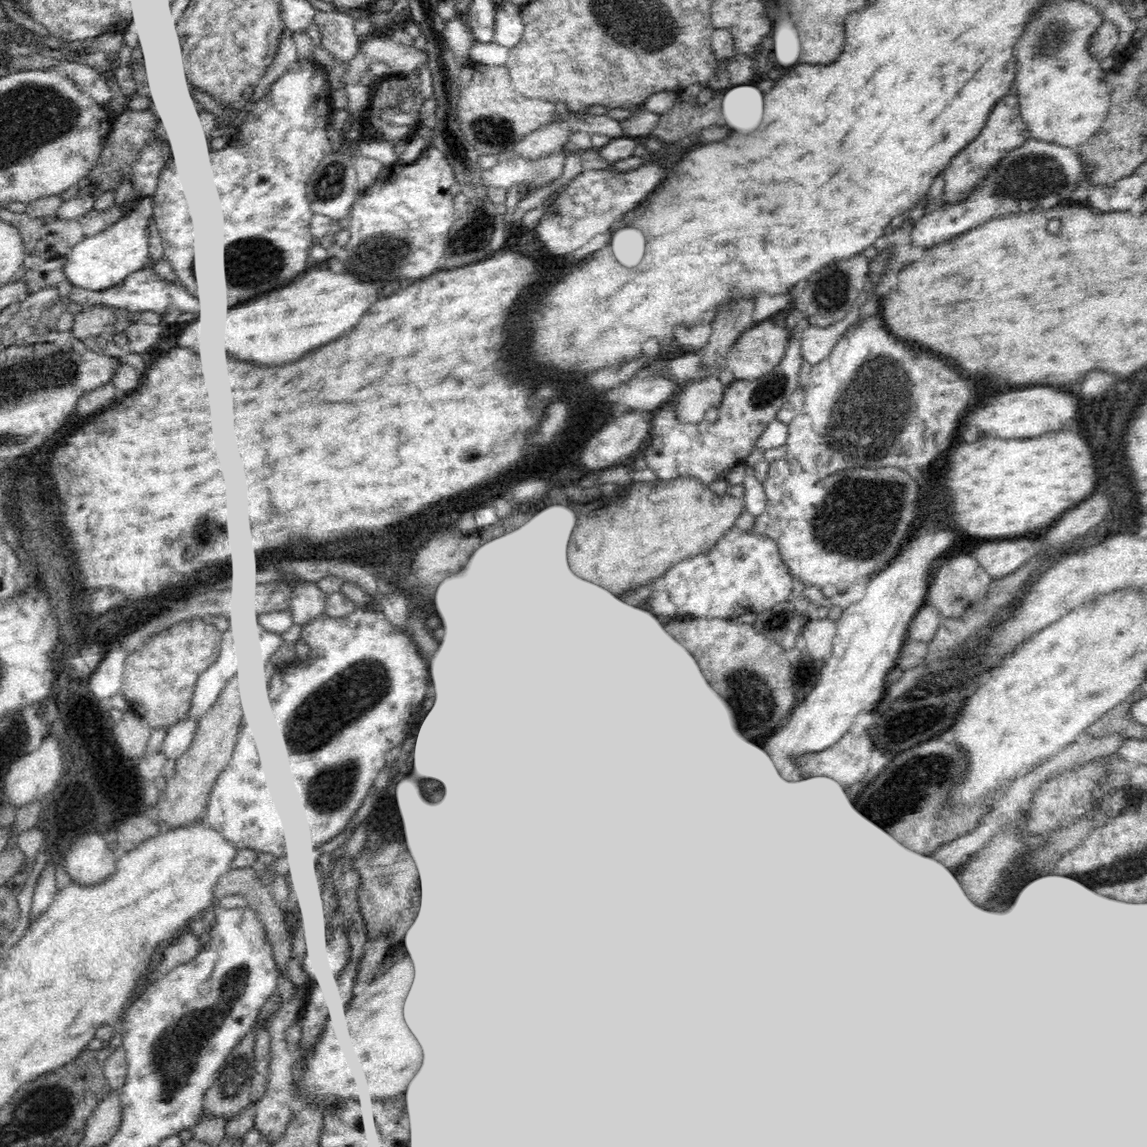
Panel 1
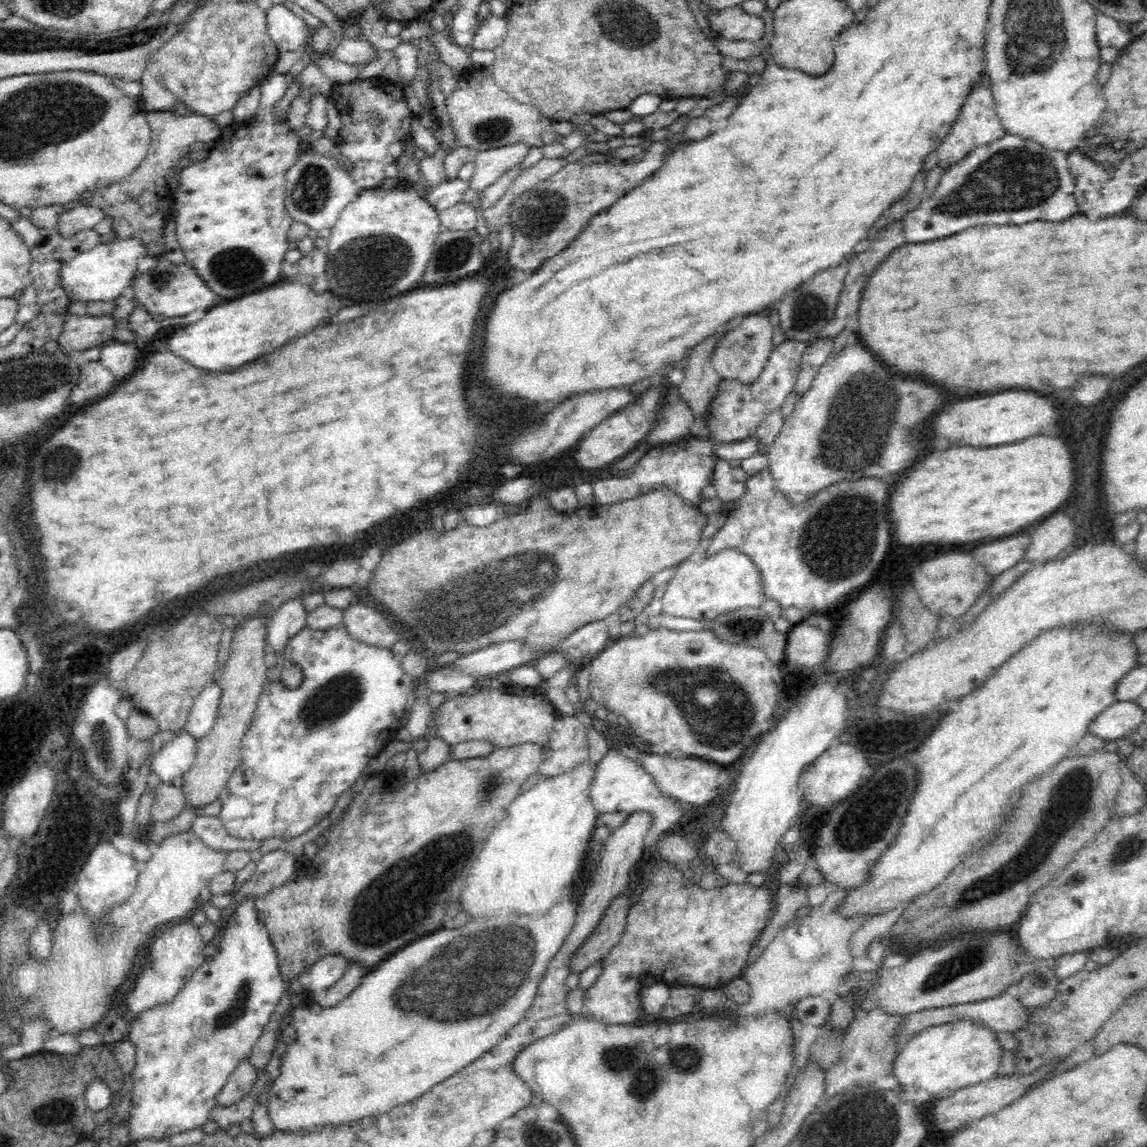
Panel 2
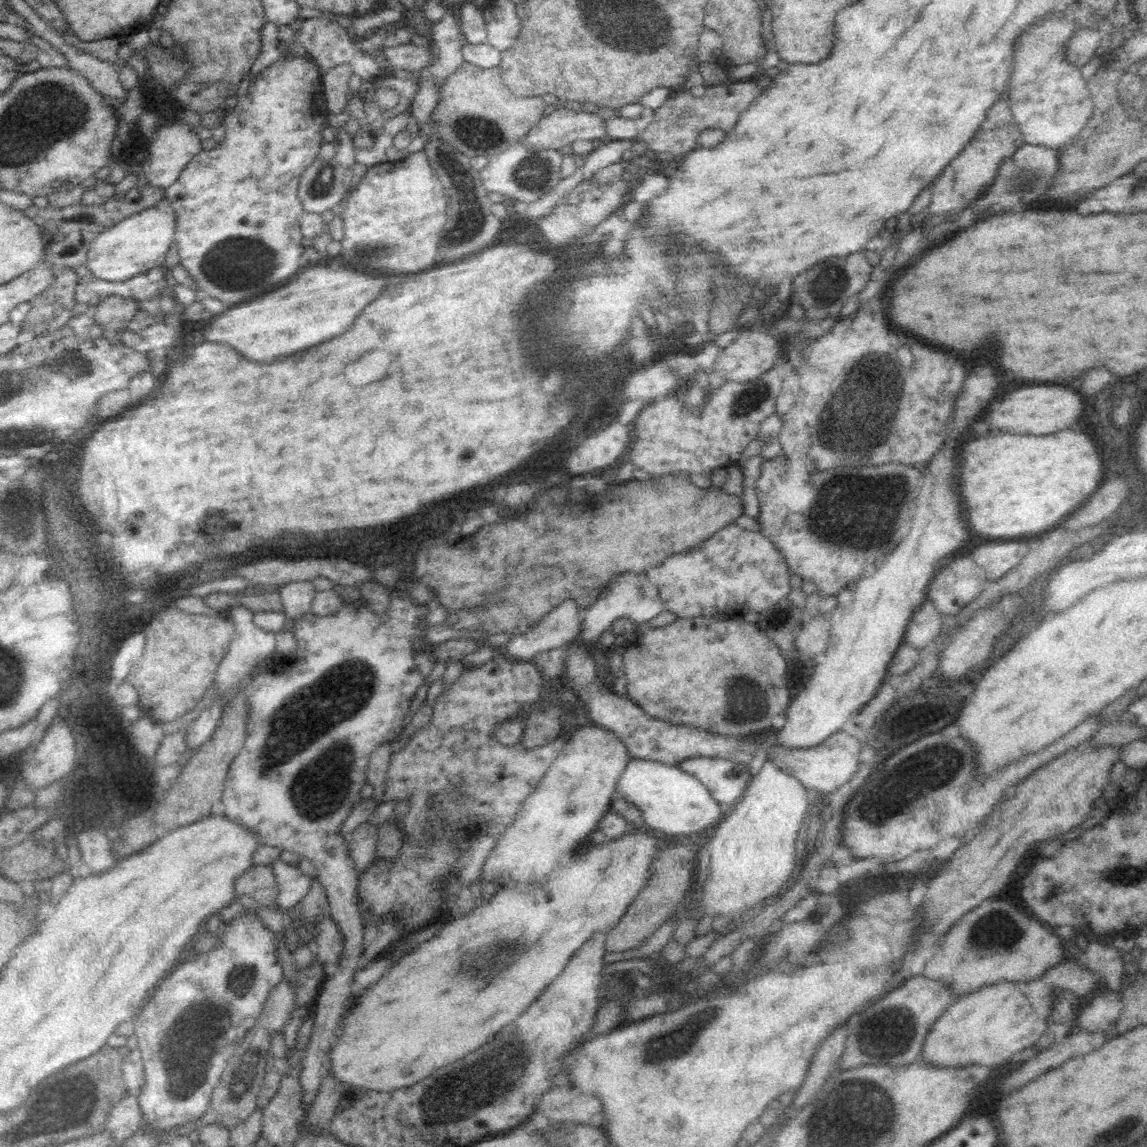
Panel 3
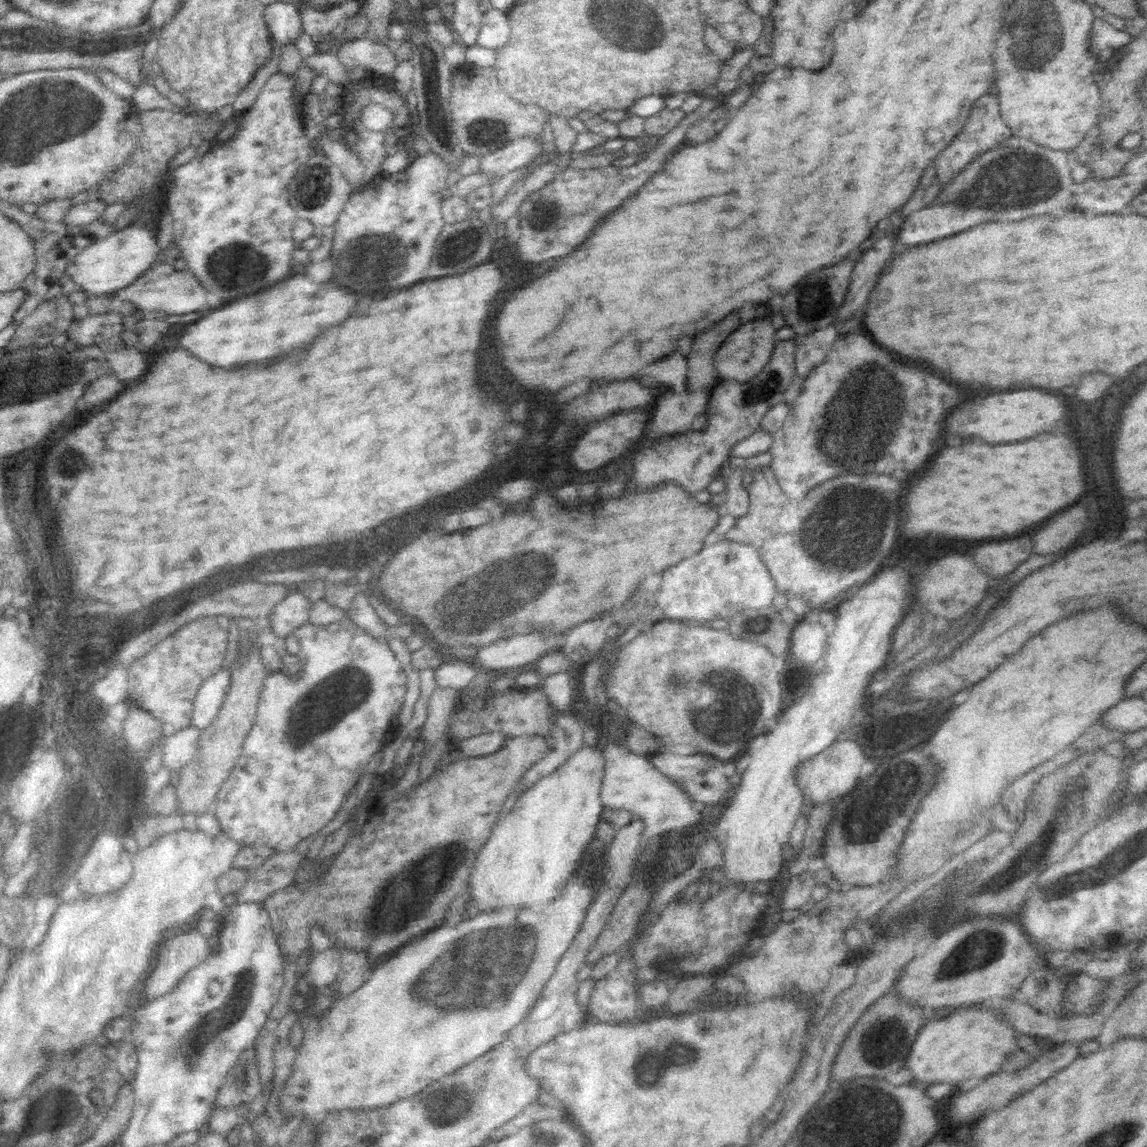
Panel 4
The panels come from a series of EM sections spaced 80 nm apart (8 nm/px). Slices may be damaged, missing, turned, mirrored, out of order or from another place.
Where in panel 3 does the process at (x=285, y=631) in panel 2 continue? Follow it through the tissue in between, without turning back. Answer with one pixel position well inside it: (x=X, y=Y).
(x=297, y=598)

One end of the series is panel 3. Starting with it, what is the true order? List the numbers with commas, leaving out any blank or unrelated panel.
3, 1, 4, 2

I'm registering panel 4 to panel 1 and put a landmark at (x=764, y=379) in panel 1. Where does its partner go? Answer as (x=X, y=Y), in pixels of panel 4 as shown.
(x=753, y=381)

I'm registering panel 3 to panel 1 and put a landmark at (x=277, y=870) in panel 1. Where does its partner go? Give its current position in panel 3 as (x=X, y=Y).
(x=288, y=868)

